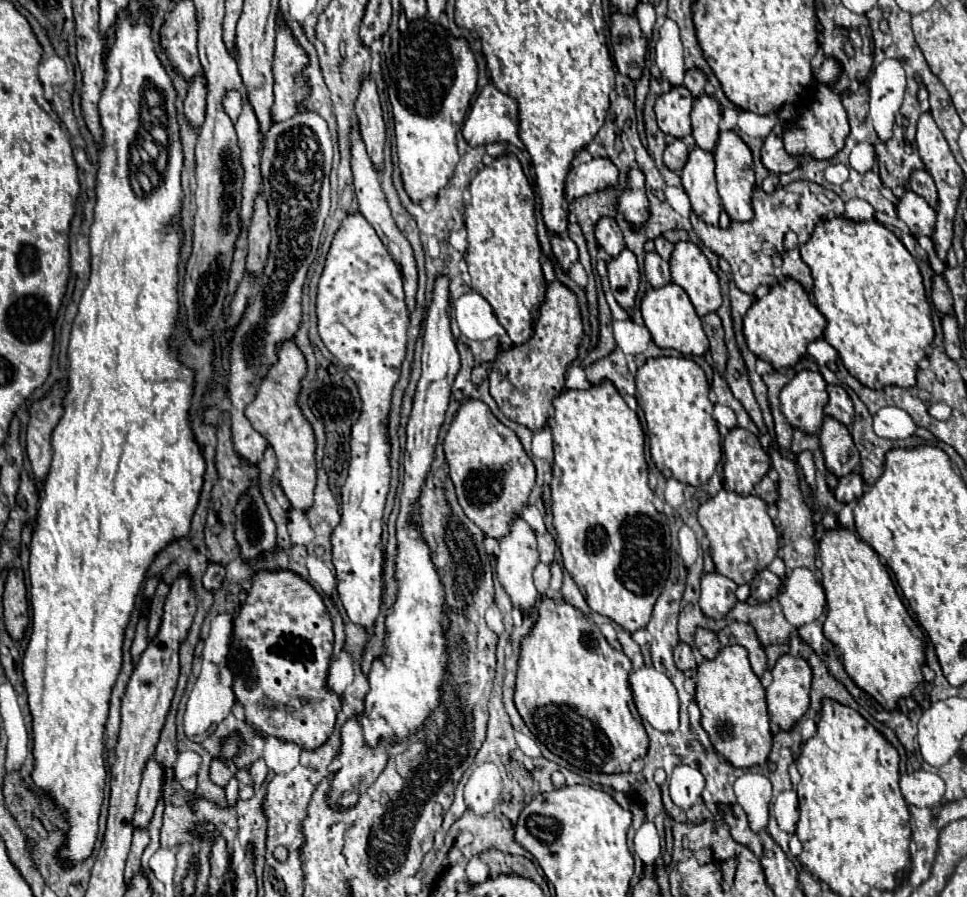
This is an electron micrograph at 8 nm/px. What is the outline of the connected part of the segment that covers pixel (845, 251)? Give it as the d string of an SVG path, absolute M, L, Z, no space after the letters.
M844 217L824 219L816 225L810 241L802 245L800 255L814 273L816 307L828 323L824 337L840 353L848 373L870 389L882 389L888 385L904 389L914 387L918 363L926 357L926 351L934 341L934 325L916 259L898 241L898 237L878 221L854 223Z

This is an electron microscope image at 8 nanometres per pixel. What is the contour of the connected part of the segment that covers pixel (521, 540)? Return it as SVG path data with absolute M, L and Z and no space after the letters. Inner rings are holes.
M516 515L516 517L512 517L510 533L500 537L498 543L500 543L500 553L496 557L498 579L500 579L502 587L506 589L506 593L510 595L512 603L520 605L522 611L530 611L534 607L534 603L538 601L538 591L536 591L534 579L532 579L532 571L538 563L538 549L536 549L534 531L530 529L530 525L520 515Z

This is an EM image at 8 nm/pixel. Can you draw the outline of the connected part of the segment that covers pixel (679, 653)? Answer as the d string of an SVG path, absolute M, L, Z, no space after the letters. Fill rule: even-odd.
M680 641L674 649L674 661L676 665L684 671L684 669L696 669L696 653L692 649L692 645Z

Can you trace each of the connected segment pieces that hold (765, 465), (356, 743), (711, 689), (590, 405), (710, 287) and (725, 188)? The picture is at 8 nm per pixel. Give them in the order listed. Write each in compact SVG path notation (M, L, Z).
M734 427L724 439L724 483L736 493L750 495L754 485L768 473L770 455L748 429Z
M360 713L352 715L342 727L342 749L340 749L340 757L338 757L342 761L342 769L336 773L336 777L330 785L330 793L328 793L328 803L334 807L354 805L358 801L358 795L376 781L376 777L384 771L384 767L388 763L388 743L380 739L380 743L376 747L368 747L364 741L364 735L362 735L360 717L362 717Z
M742 645L722 647L714 659L704 659L698 665L694 699L700 709L700 725L722 757L742 769L766 763L772 749L766 689L752 671L748 653Z
M608 381L594 385L588 391L568 389L560 393L554 399L554 409L554 479L550 483L550 499L564 569L570 573L592 611L610 617L624 629L642 629L650 621L654 601L658 599L670 571L670 529L666 517L656 511L652 503L654 491L648 485L644 431L638 415Z
M680 241L674 245L674 251L670 255L670 271L672 281L688 293L700 317L716 311L722 305L718 275L696 243Z
M720 131L718 143L714 147L714 159L716 159L716 181L718 181L718 193L722 197L722 205L732 221L750 221L754 211L750 205L750 197L754 191L754 161L750 147L740 139L736 131Z

